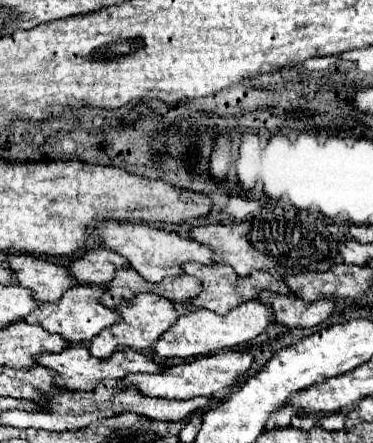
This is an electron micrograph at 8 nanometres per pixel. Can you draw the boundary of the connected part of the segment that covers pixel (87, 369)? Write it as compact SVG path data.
M71 345L63 353L53 353L53 355L43 353L43 357L39 357L39 365L55 369L59 373L55 383L63 389L69 389L69 391L93 391L103 379L123 379L129 373L139 373L139 371L143 371L143 373L163 373L165 371L165 365L155 363L153 359L149 359L143 353L133 351L129 347L119 349L119 353L113 353L109 359L95 359L89 353L87 347Z

